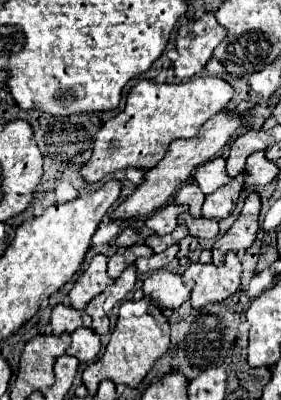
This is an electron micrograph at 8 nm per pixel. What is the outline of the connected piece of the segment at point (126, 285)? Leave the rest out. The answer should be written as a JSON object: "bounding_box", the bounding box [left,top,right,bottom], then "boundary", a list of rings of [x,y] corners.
{"bounding_box":[104,266,136,312],"boundary":[[[130,266],[120,274],[118,280],[114,280],[110,286],[106,286],[106,290],[104,290],[104,294],[106,294],[104,312],[110,312],[114,308],[114,304],[124,300],[124,296],[134,288],[134,282],[136,282],[136,268]]]}

